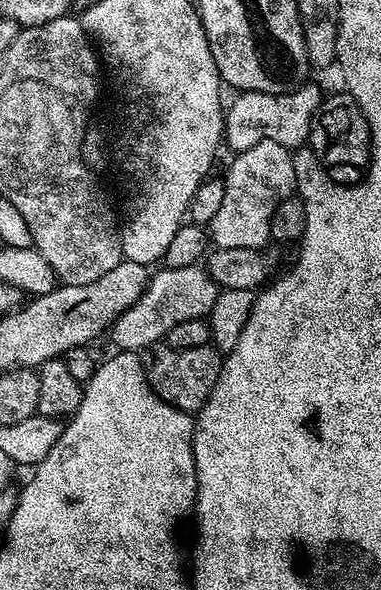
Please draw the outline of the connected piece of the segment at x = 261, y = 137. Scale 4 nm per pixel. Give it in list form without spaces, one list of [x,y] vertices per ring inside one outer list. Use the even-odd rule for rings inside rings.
[[[307,81],[302,84],[301,87],[297,87],[295,91],[289,91],[288,93],[284,93],[283,95],[273,95],[272,93],[260,93],[259,91],[244,91],[233,96],[235,99],[231,101],[229,100],[228,106],[224,111],[224,143],[228,148],[231,147],[231,152],[237,153],[239,151],[243,151],[244,149],[252,149],[252,145],[256,145],[260,141],[276,141],[276,145],[284,145],[285,147],[289,147],[291,149],[297,149],[309,140],[310,137],[310,120],[314,118],[314,115],[318,112],[318,106],[322,104],[324,98],[324,91],[321,91],[320,88],[314,84],[314,81]]]

